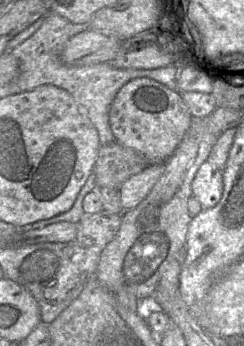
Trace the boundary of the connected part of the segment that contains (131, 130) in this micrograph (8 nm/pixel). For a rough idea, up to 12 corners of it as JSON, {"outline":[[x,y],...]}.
{"outline":[[140,77],[118,91],[116,142],[165,164],[192,123],[178,90]]}

